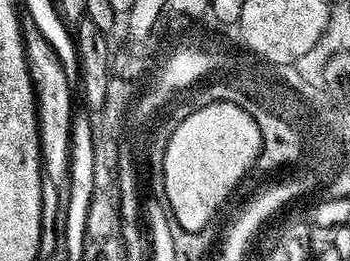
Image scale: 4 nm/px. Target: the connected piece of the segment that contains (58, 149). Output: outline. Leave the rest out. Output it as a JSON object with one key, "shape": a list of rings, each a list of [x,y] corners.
{"shape":[[[32,24],[22,27],[23,49],[27,55],[27,71],[35,87],[35,105],[39,120],[39,152],[43,183],[41,184],[41,239],[44,243],[64,237],[67,205],[70,200],[70,162],[73,117],[71,118],[72,79],[67,78],[57,53],[45,36]]]}

